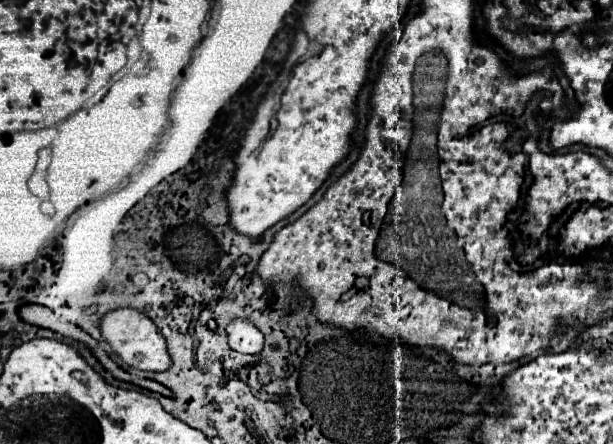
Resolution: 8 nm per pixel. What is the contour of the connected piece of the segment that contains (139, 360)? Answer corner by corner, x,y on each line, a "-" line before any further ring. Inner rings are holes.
134,308
112,310
102,318
102,336
108,340
112,350
130,366
148,372
164,372
170,368
172,360
166,348
164,336
156,330
156,324
142,312

